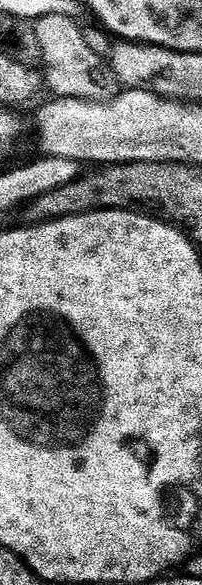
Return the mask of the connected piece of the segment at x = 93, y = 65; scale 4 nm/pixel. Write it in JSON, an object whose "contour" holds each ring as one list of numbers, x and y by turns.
{"contour":[[46,16,35,21,34,35,36,45,40,47,40,64,42,65,42,76,46,81,46,88,52,91,51,95,65,100,91,100,93,102,103,102,109,99,108,80,110,72,105,61,98,54,90,51,90,46,86,46,81,25,76,20,71,20,65,16]]}

